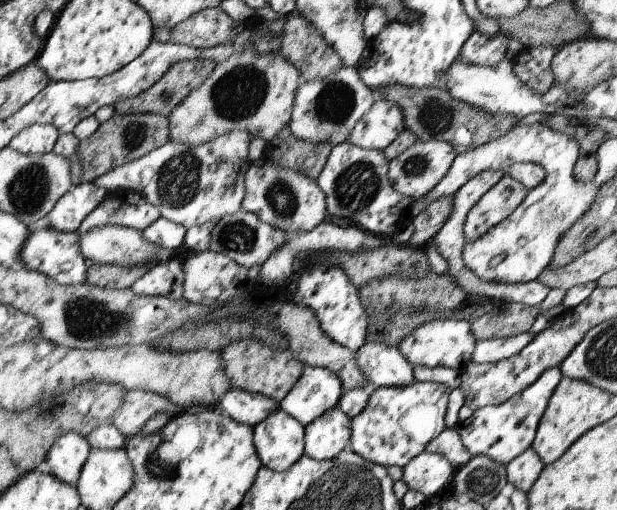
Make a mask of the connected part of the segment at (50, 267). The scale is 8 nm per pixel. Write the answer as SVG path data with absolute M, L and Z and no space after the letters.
M45 226L30 232L22 250L23 267L33 272L40 272L51 277L61 285L85 283L87 266L82 255L82 238L79 231L59 232L57 228Z

